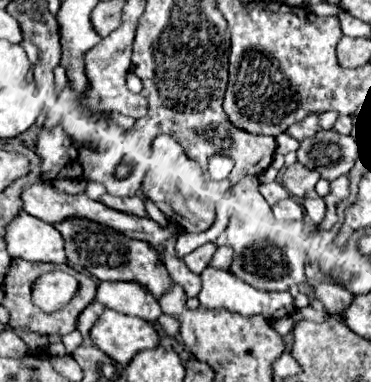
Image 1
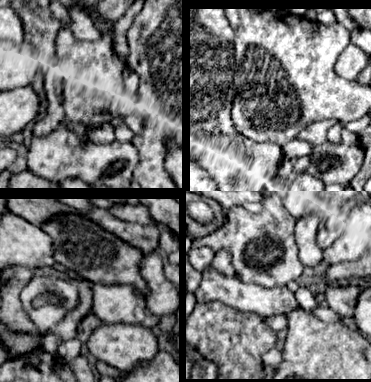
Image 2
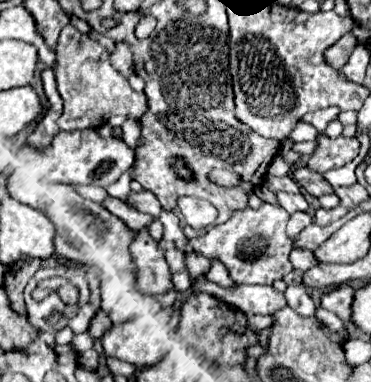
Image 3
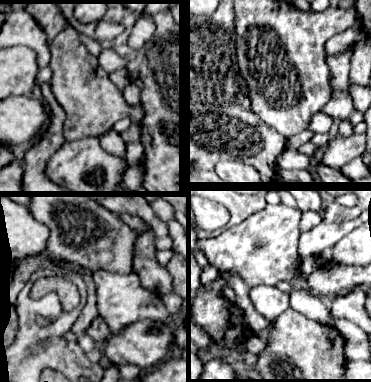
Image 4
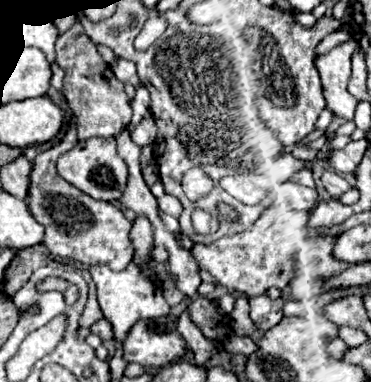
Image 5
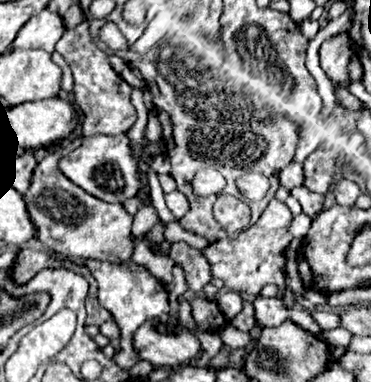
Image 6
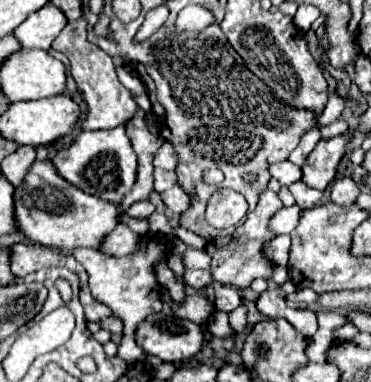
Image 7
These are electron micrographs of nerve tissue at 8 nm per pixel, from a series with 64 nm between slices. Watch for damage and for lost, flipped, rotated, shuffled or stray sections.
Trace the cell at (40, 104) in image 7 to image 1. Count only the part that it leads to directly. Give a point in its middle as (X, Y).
(2, 116)

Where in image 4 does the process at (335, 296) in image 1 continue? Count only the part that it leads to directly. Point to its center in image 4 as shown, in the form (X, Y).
(352, 308)

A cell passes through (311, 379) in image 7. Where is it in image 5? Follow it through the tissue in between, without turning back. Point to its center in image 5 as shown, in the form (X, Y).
(343, 381)

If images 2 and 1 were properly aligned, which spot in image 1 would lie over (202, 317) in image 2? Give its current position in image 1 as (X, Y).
(203, 320)

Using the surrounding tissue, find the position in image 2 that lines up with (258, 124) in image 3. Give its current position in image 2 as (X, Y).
(262, 135)

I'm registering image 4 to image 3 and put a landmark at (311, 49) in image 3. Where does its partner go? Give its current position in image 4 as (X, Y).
(319, 44)

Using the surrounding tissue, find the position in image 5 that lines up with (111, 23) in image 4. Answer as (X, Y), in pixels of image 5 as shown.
(120, 23)

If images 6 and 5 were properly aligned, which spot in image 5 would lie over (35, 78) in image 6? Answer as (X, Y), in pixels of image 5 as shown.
(32, 79)

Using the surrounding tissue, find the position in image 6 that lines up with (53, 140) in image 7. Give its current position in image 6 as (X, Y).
(58, 143)

